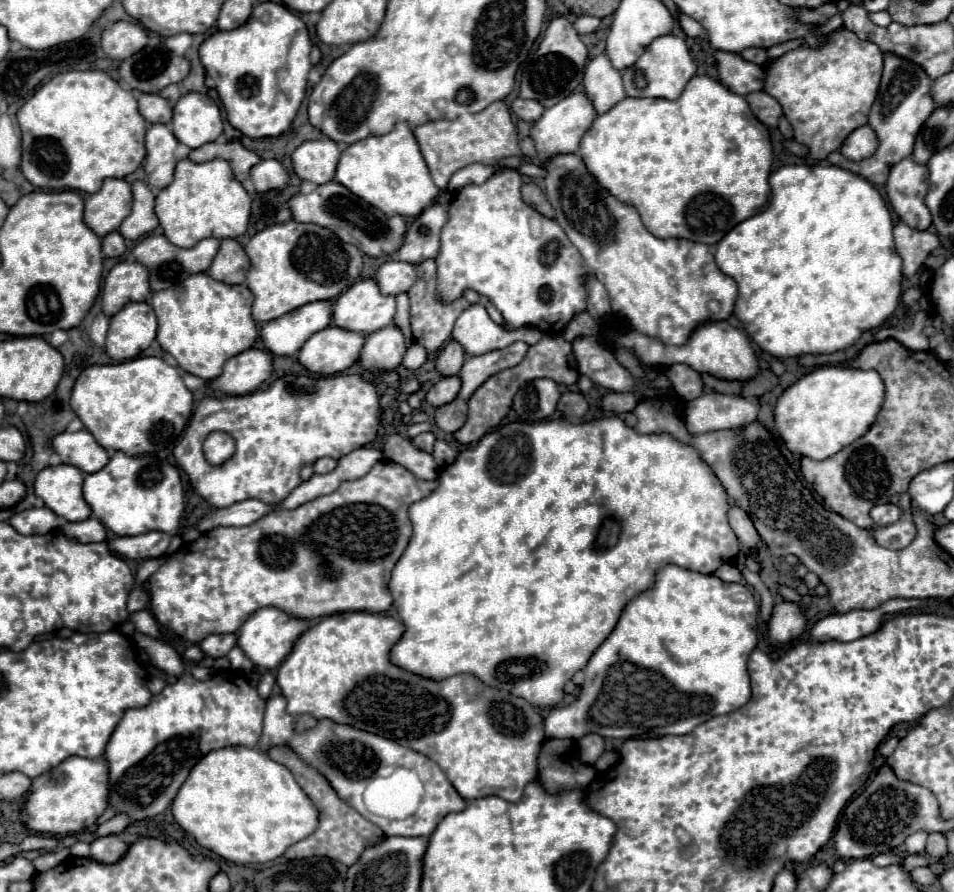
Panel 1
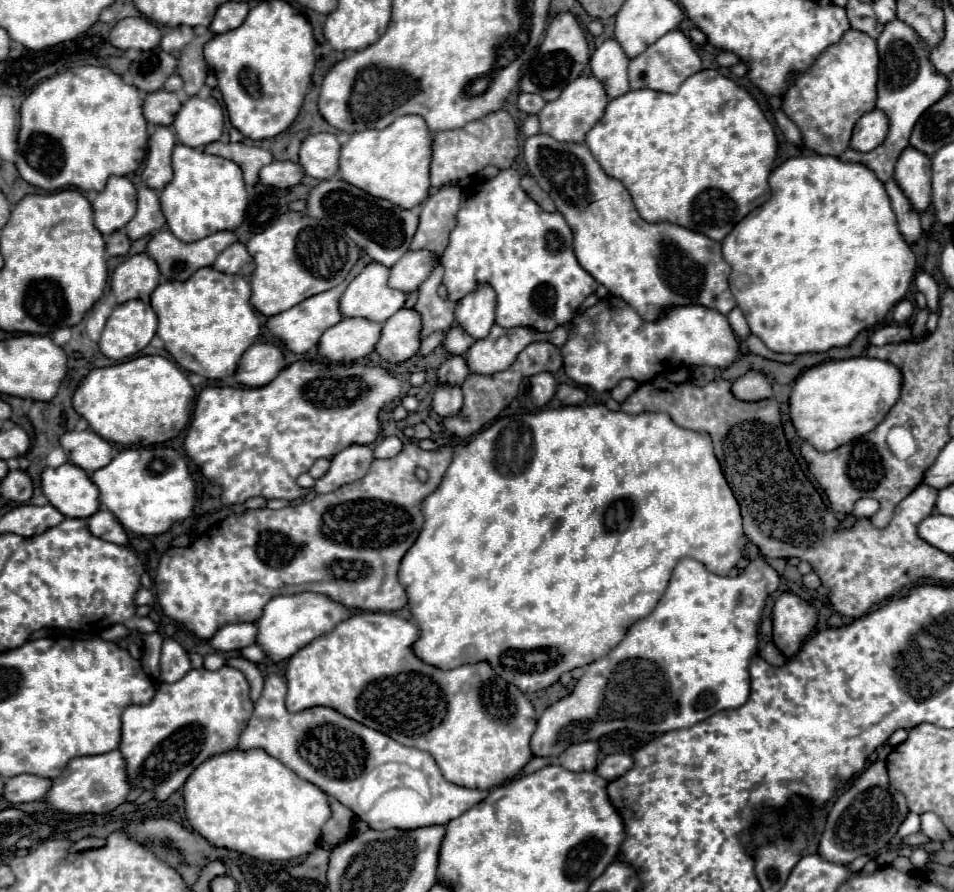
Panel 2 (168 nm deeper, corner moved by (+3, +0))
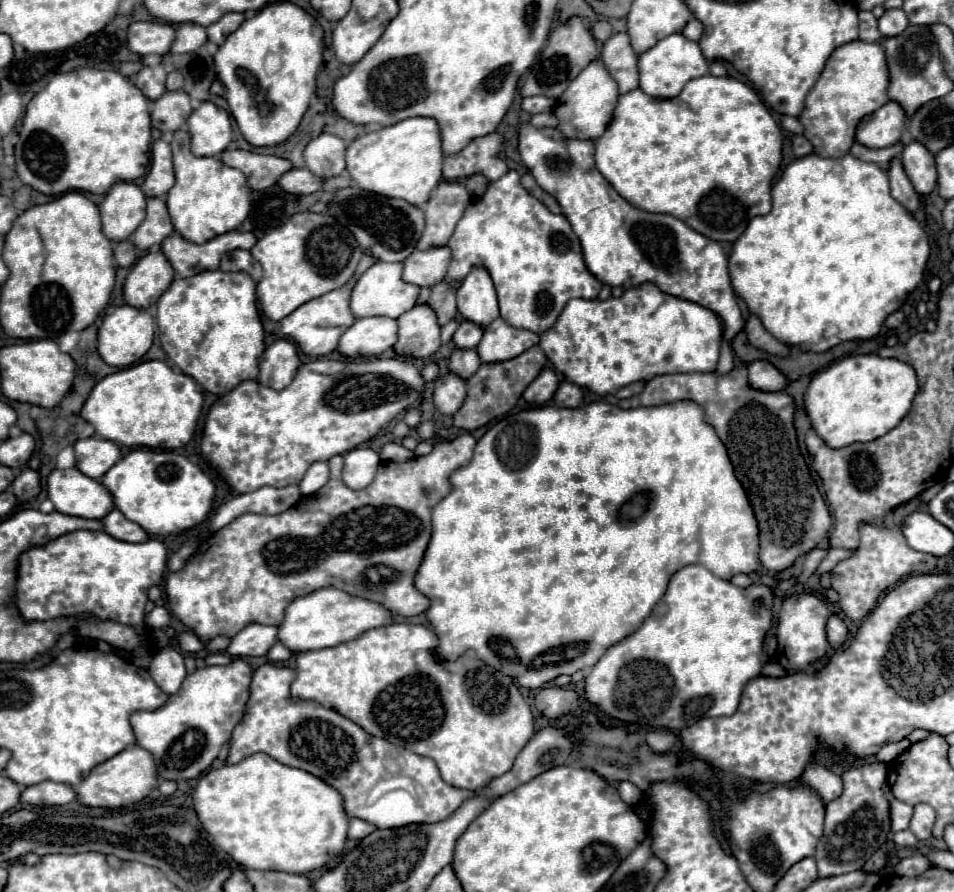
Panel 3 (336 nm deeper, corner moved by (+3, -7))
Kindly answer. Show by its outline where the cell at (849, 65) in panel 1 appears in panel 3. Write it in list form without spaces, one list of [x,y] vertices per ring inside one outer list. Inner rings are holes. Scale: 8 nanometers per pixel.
[[[850,41],[838,47],[830,55],[818,83],[808,93],[806,107],[800,115],[800,123],[804,125],[804,137],[812,141],[814,153],[822,157],[846,155],[854,143],[858,121],[890,101],[888,83],[888,63],[884,47],[880,43]]]

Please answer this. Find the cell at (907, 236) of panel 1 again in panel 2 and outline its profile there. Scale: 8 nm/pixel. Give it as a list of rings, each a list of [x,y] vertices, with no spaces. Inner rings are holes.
[[[894,180],[886,182],[886,192],[890,196],[892,202],[892,210],[896,214],[896,222],[898,222],[898,230],[902,234],[902,238],[912,244],[922,236],[922,226],[920,226],[920,216],[916,214],[916,210],[910,206],[910,202],[906,200],[906,196],[902,194],[902,190],[896,186]]]

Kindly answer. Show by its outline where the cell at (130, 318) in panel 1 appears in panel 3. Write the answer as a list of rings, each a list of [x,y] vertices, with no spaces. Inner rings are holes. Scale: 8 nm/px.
[[[120,305],[110,315],[104,317],[98,329],[98,353],[112,367],[130,367],[138,363],[154,341],[154,319],[148,311],[136,309],[132,305]]]

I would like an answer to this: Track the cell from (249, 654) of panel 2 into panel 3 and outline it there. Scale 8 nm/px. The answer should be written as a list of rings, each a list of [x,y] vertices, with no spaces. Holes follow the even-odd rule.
[[[276,643],[274,649],[270,649],[270,653],[266,655],[270,661],[288,661],[292,657],[292,651],[288,647],[284,647],[282,643]]]

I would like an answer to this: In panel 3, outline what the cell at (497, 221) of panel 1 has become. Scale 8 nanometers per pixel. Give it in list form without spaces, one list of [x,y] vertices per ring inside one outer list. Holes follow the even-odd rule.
[[[508,171],[502,179],[490,183],[488,191],[480,199],[470,203],[464,217],[454,229],[448,247],[452,249],[452,263],[446,281],[462,281],[474,265],[486,267],[498,291],[502,319],[506,319],[514,327],[530,329],[538,335],[550,329],[550,325],[556,321],[558,313],[562,311],[562,307],[570,297],[596,299],[602,289],[602,283],[586,269],[580,239],[574,235],[566,215],[550,213],[542,201],[532,197],[522,187],[518,171]]]

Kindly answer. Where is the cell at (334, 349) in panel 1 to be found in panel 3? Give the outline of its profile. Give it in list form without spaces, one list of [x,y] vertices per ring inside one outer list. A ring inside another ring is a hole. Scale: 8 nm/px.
[[[364,317],[340,337],[338,351],[346,357],[382,355],[398,341],[398,323],[392,317]]]

